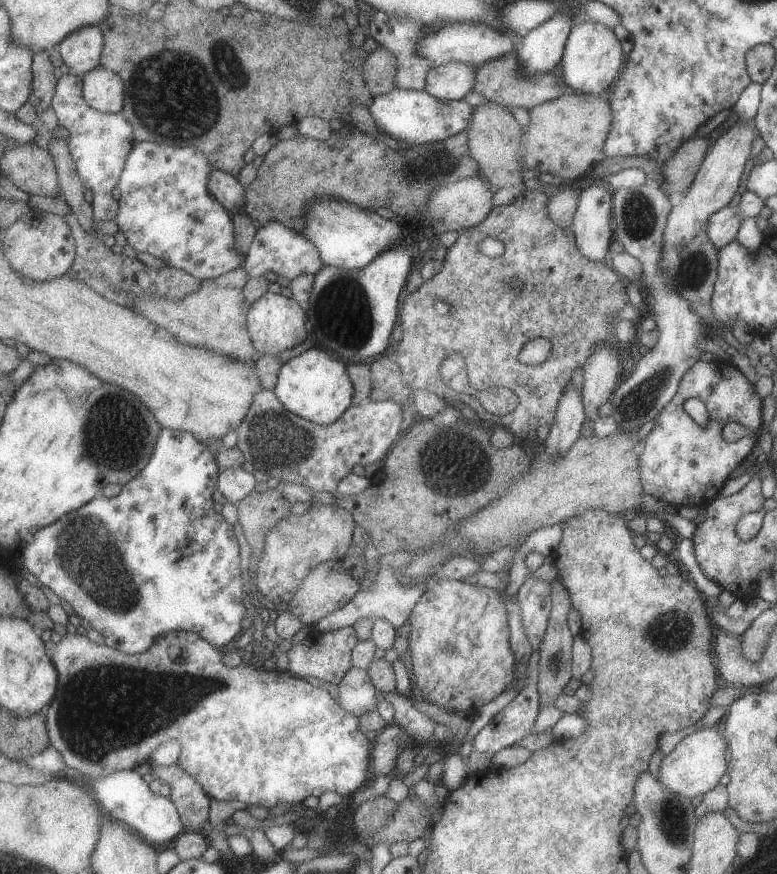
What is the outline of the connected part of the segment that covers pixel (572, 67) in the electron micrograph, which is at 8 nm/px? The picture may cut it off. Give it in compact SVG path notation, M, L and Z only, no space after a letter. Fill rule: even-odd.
M581 23L572 28L568 38L564 59L561 62L563 77L566 84L577 93L603 95L603 90L613 82L624 59L618 38L612 29L599 23Z

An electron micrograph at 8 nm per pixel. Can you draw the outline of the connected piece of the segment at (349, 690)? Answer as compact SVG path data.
M351 667L345 678L338 684L338 702L358 717L377 710L378 696L368 670Z

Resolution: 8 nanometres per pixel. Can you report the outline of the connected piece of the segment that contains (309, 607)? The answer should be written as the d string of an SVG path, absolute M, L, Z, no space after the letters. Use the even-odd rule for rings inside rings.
M343 560L327 561L311 569L297 589L294 599L288 603L289 610L296 614L304 624L317 624L333 611L349 604L359 593L360 582L346 568Z

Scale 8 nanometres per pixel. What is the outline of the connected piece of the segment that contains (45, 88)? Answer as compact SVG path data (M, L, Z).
M37 49L34 55L34 87L29 101L38 108L39 114L52 106L58 85L50 52L47 49Z

